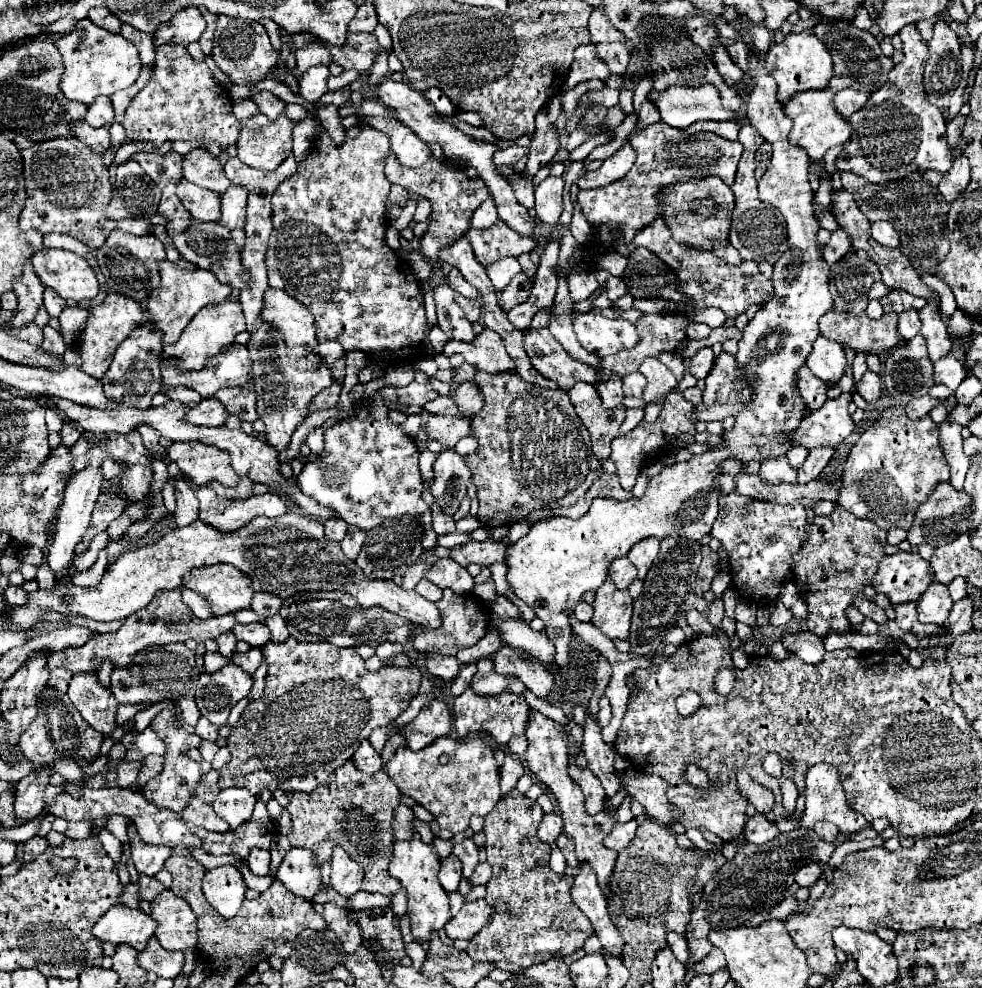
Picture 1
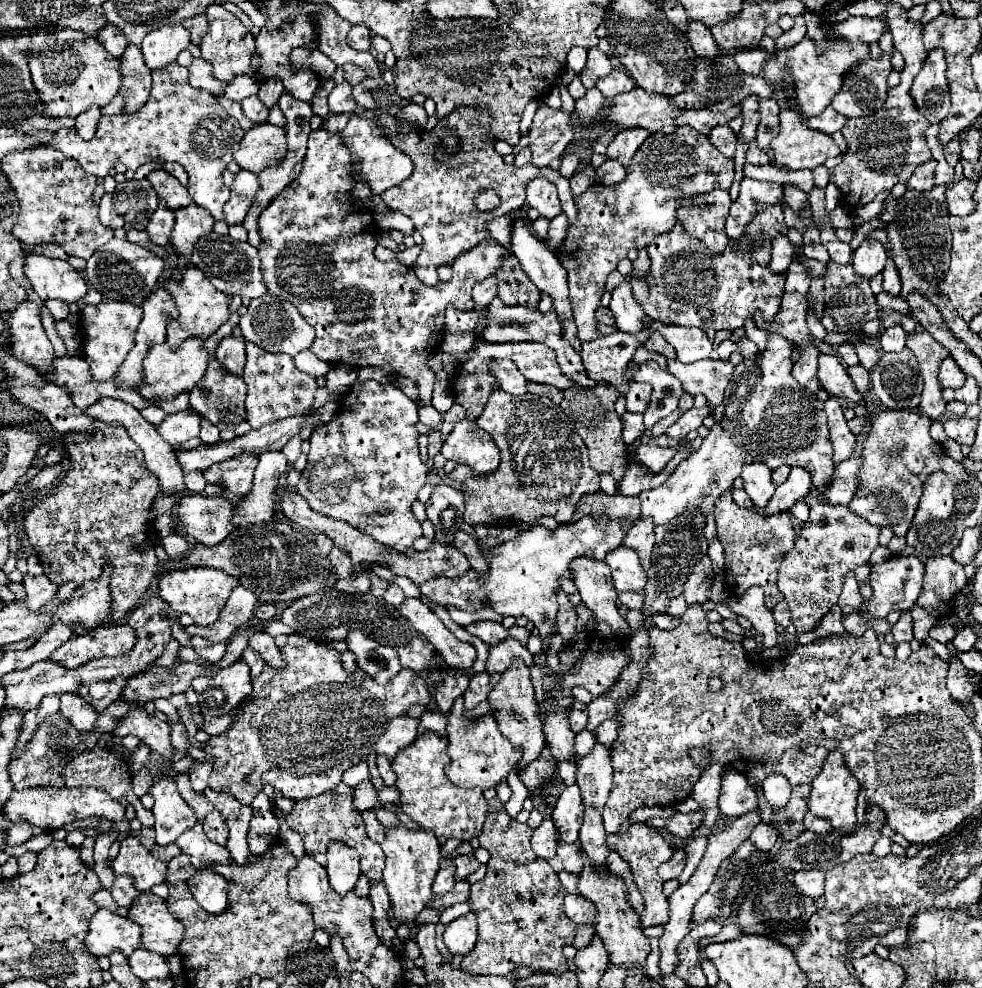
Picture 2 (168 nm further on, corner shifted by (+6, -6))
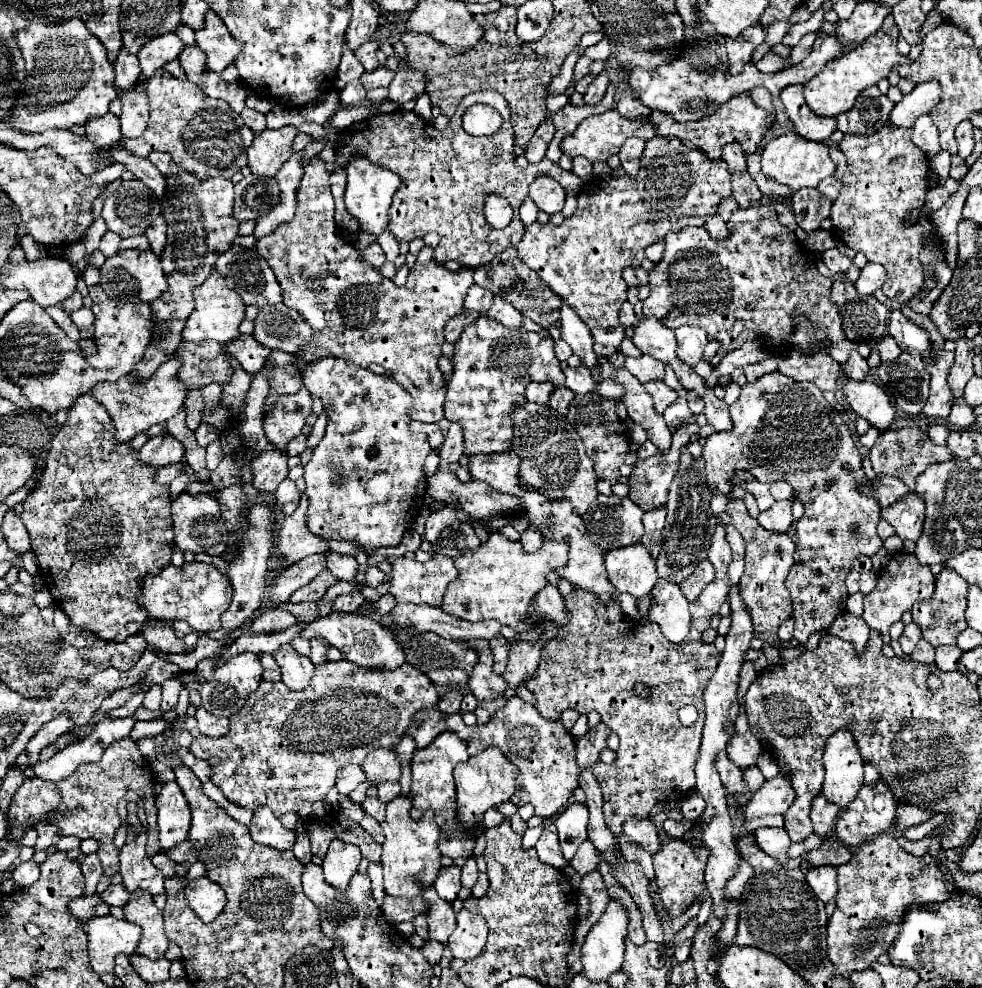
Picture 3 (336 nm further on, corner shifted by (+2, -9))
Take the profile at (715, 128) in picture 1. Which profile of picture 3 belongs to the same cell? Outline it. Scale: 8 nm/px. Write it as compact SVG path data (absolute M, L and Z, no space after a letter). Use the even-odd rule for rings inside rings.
M730 142L722 150L722 158L728 164L728 172L744 172L746 170L746 158L738 142Z

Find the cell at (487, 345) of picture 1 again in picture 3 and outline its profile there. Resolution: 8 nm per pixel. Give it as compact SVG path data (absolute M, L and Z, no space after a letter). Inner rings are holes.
M528 382L526 384L526 398L530 402L536 404L548 404L548 396L552 392L552 384L536 384L536 382Z

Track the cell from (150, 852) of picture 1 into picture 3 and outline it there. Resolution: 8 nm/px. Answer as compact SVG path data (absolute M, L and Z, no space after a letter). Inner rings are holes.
M142 840L124 844L120 850L120 874L128 892L146 890L154 896L164 892L164 876L152 866L144 846Z

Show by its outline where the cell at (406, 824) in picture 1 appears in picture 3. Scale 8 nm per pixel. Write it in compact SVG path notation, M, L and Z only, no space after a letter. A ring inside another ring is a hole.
M364 816L362 818L362 822L360 822L360 826L378 842L378 844L384 844L384 834L382 834L382 828L380 828L380 824L372 818L372 816Z

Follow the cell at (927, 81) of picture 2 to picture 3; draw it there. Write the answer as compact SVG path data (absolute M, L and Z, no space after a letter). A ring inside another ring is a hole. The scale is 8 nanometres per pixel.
M926 80L910 94L906 94L892 110L890 122L894 126L912 126L918 116L928 114L928 110L934 110L940 102L940 86L936 80Z

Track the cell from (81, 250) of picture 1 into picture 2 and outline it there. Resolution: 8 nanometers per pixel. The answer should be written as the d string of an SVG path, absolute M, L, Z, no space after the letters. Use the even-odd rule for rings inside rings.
M42 243L42 245L36 245L32 251L38 255L44 255L44 257L56 257L56 259L64 259L64 261L68 259L68 253L56 243Z

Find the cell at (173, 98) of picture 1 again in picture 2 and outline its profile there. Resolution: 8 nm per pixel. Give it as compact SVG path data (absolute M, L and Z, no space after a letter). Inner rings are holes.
M170 63L168 67L152 71L152 79L154 79L154 85L152 85L150 99L138 113L102 117L98 107L90 107L88 111L76 117L76 129L62 127L60 131L56 131L56 137L50 141L50 145L54 149L60 149L66 157L76 159L84 171L96 177L106 177L116 163L124 163L130 171L136 171L140 165L148 163L150 159L176 161L188 171L187 190L192 195L192 201L198 207L208 209L216 221L222 221L224 219L222 207L230 197L230 191L222 183L222 171L232 161L232 153L240 145L244 131L222 109L222 105L218 103L214 95L190 87L188 69L180 67L178 63ZM200 127L204 133L208 131L212 133L210 141L208 139L194 141L194 139L200 139ZM214 133L218 133L218 141L214 141Z

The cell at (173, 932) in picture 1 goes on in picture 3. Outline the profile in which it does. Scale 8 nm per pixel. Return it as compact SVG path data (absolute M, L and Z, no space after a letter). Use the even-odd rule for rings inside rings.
M132 892L130 902L124 906L124 914L128 922L134 922L142 928L142 938L138 946L138 954L144 954L152 960L162 958L170 946L170 940L164 934L164 918L162 910L156 908L152 896L148 892Z

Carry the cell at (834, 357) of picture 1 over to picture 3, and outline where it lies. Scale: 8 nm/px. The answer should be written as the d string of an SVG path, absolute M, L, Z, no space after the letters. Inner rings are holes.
M842 378L844 394L852 410L868 420L872 426L884 430L890 426L890 422L896 418L894 406L888 402L888 396L882 392L882 388L870 380L856 382L850 378Z

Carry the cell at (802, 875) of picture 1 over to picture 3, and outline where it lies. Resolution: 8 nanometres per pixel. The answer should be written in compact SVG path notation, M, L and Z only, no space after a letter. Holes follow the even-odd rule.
M832 866L810 868L806 872L806 882L822 902L830 902L836 896L836 868Z

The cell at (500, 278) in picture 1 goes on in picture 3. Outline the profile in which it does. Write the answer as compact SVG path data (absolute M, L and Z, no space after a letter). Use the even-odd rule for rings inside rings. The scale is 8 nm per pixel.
M474 284L474 286L472 286L472 290L468 290L468 296L466 296L466 302L464 302L464 306L466 306L468 310L486 312L486 310L490 310L492 302L494 302L494 296L492 296L492 292L488 292L486 288L482 288L482 286Z

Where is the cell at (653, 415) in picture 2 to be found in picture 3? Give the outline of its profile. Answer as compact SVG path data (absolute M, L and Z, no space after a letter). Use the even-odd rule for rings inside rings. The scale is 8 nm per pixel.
M642 356L642 358L626 358L626 364L624 366L642 384L646 384L650 380L664 380L664 364L662 362L656 362L654 358L648 358L648 356Z

